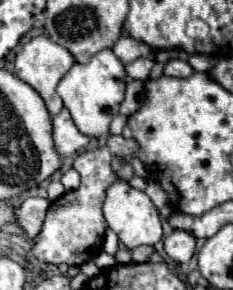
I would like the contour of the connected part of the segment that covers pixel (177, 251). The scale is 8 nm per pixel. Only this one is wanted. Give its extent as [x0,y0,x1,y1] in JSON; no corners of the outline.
[163,230,195,264]

